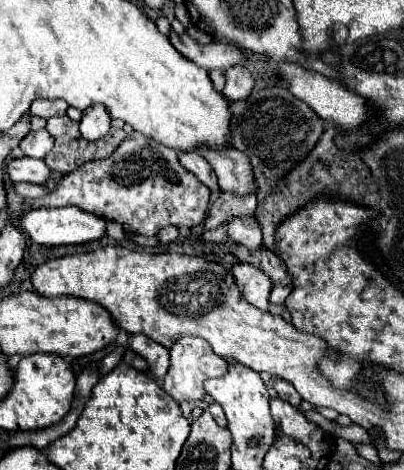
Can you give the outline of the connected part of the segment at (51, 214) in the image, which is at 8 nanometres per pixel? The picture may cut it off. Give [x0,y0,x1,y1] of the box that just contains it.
[22,206,106,246]

